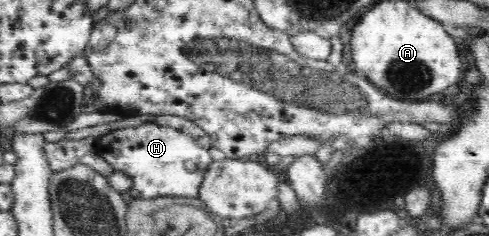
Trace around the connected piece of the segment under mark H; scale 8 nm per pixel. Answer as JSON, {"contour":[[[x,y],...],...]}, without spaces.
{"contour":[[[144,122],[134,127],[124,127],[102,135],[94,143],[94,149],[99,156],[104,157],[108,164],[112,165],[116,171],[122,171],[132,178],[132,191],[130,196],[133,198],[157,198],[170,196],[176,198],[198,198],[206,171],[213,163],[208,149],[200,147],[199,143],[182,130],[172,127],[157,125],[156,122]]]}

